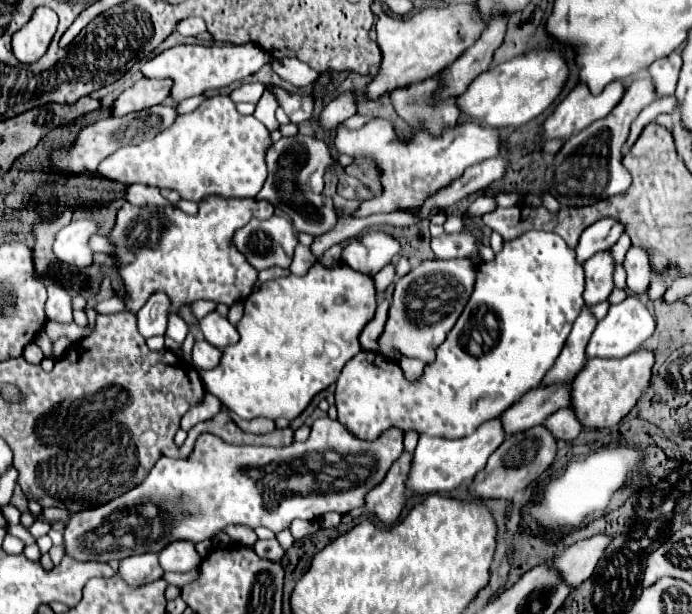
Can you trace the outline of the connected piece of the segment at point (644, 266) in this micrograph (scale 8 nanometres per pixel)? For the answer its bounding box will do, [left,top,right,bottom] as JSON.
[623,247,651,295]

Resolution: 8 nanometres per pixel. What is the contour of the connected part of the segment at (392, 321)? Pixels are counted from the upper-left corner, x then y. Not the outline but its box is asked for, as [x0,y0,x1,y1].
[379,259,475,363]

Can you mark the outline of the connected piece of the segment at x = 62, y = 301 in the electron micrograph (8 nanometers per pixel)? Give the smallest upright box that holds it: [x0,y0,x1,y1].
[45,283,73,323]

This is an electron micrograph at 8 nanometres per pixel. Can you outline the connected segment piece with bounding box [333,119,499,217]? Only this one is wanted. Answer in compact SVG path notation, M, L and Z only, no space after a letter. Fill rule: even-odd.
M373 119L357 131L349 131L339 125L333 145L337 153L369 155L383 169L383 195L378 199L362 202L352 214L352 217L365 217L419 207L437 189L449 185L457 175L463 175L467 167L495 157L499 153L499 131L477 123L463 123L445 131L441 137L431 137L429 133L417 131L409 143L401 143L387 119Z

